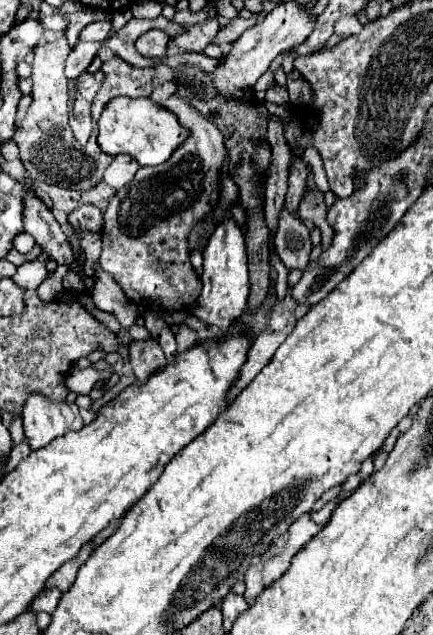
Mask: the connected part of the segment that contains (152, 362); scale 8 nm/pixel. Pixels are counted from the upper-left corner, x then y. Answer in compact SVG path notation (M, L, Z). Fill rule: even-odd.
M131 340L129 342L129 364L139 382L145 382L155 370L163 368L167 362L157 340Z

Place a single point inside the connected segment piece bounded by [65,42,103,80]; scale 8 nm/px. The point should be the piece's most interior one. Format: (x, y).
(80, 58)

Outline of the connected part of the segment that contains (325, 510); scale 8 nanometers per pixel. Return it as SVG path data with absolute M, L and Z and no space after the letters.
M341 496L335 500L335 502L329 502L329 506L323 506L319 512L309 512L309 518L315 522L315 524L325 524L329 518L331 518L331 512L333 512L333 506L343 500Z

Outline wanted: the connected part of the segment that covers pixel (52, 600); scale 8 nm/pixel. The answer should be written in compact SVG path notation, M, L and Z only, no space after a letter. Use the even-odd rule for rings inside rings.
M47 588L47 590L43 590L43 592L31 602L31 610L33 610L33 612L47 612L47 614L51 614L51 610L55 610L59 598L61 598L61 592L59 592L59 590Z

